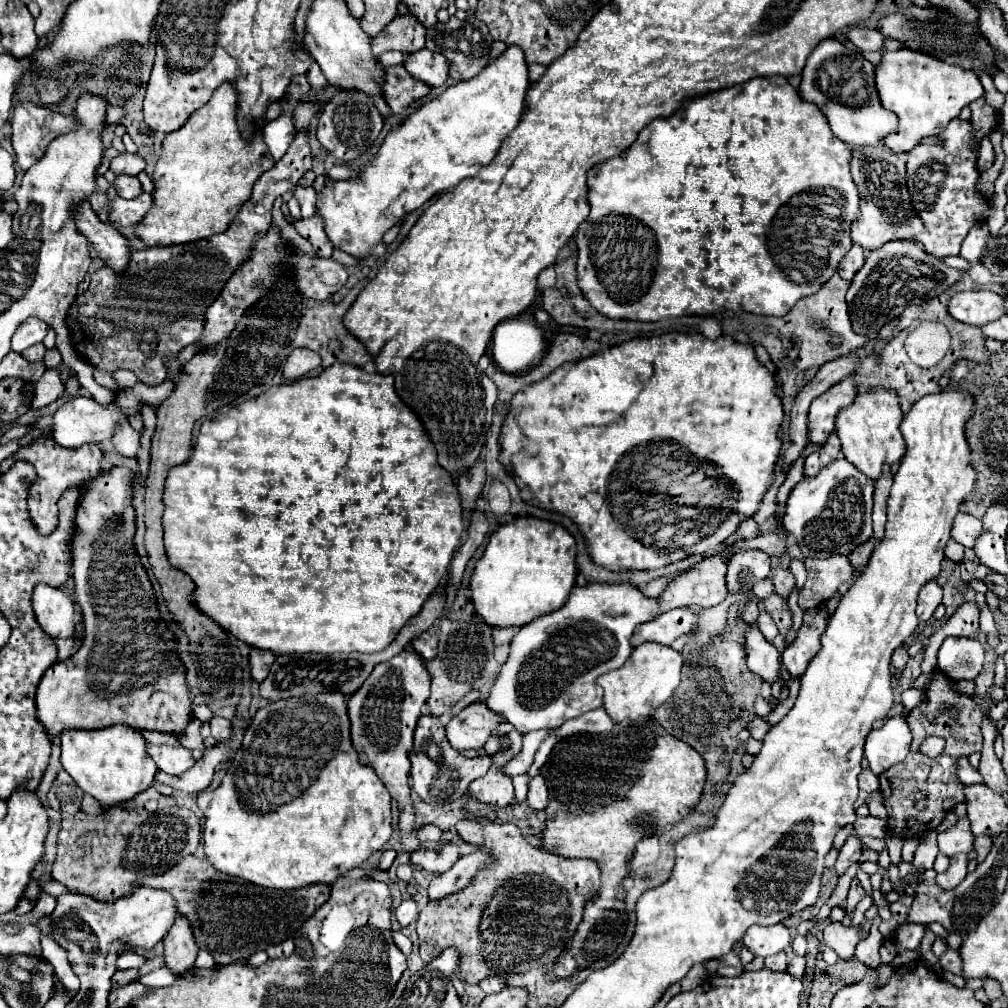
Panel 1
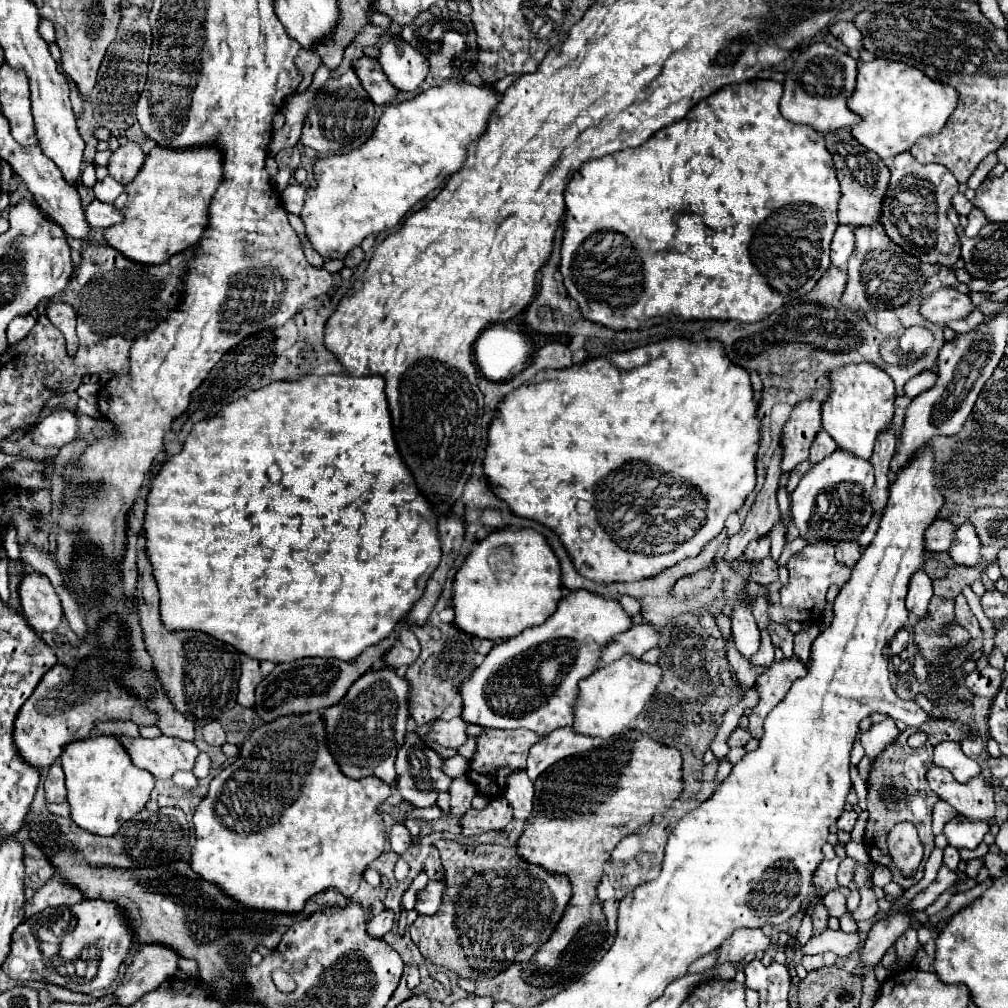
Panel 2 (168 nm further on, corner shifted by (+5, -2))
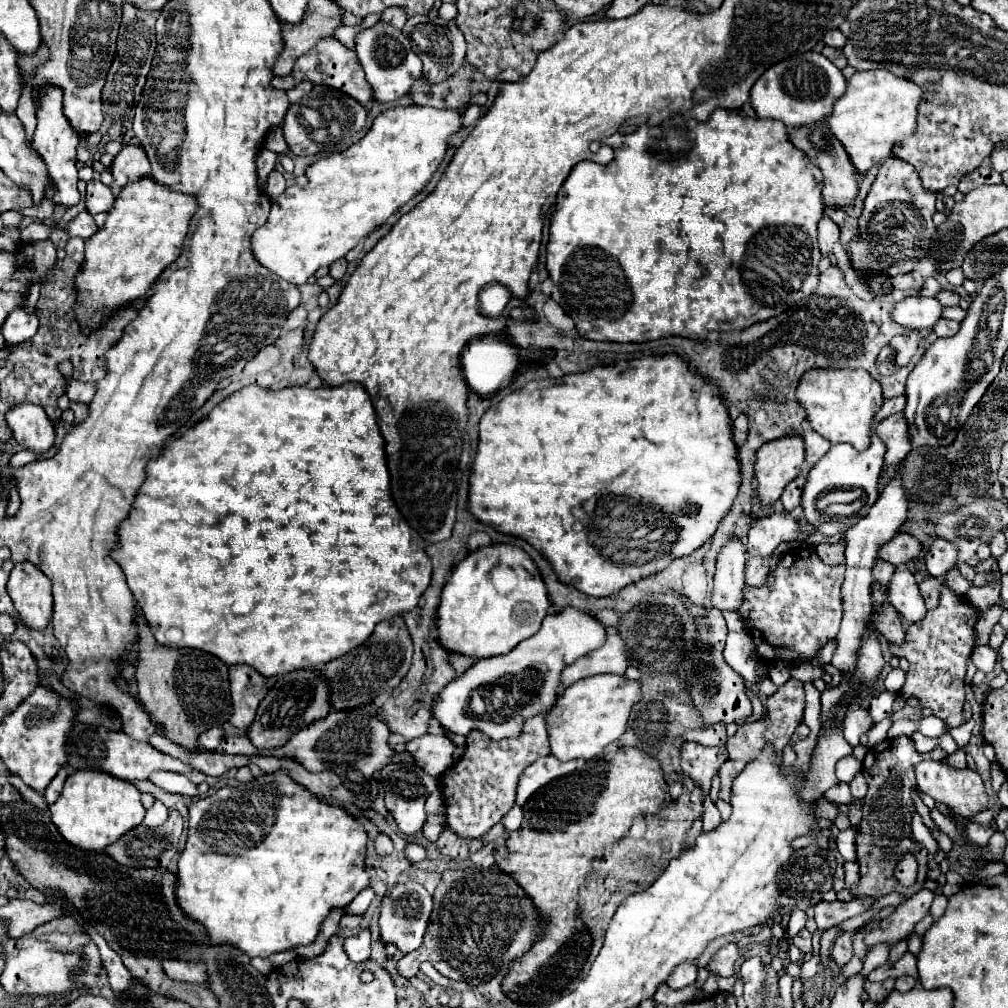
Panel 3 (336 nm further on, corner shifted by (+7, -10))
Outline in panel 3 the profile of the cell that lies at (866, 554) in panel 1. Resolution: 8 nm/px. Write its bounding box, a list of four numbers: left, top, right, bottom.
[815,543,845,567]

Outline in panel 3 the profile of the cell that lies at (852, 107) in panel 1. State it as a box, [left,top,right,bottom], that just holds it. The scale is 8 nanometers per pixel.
[751,53,847,131]

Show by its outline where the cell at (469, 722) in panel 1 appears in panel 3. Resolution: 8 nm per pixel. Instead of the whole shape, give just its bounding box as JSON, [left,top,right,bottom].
[407,733,457,777]

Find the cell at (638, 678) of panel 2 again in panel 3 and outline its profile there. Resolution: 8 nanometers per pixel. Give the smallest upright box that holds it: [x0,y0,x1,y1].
[545,675,641,761]

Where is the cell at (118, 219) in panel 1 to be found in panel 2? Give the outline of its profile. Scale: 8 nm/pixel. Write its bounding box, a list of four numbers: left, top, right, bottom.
[83,201,123,227]

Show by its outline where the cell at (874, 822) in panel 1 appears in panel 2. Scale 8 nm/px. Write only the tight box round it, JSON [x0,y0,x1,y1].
[837,811,857,833]

